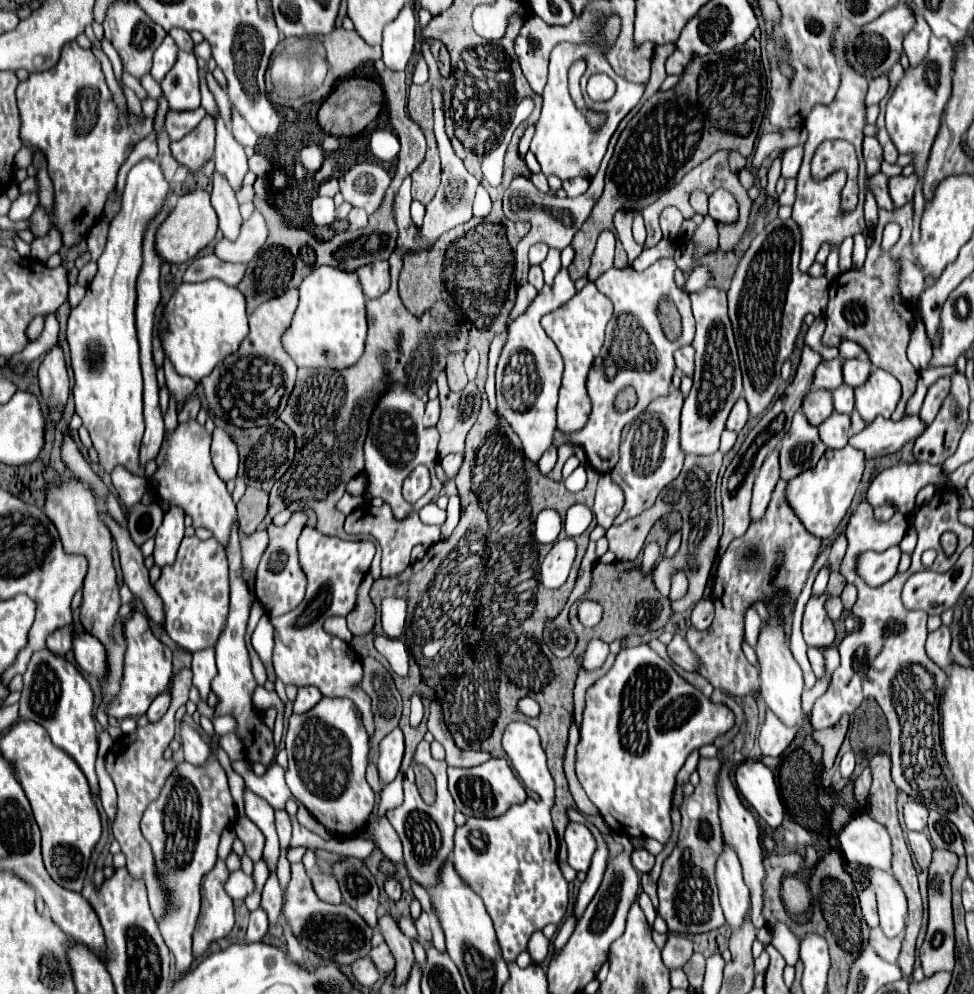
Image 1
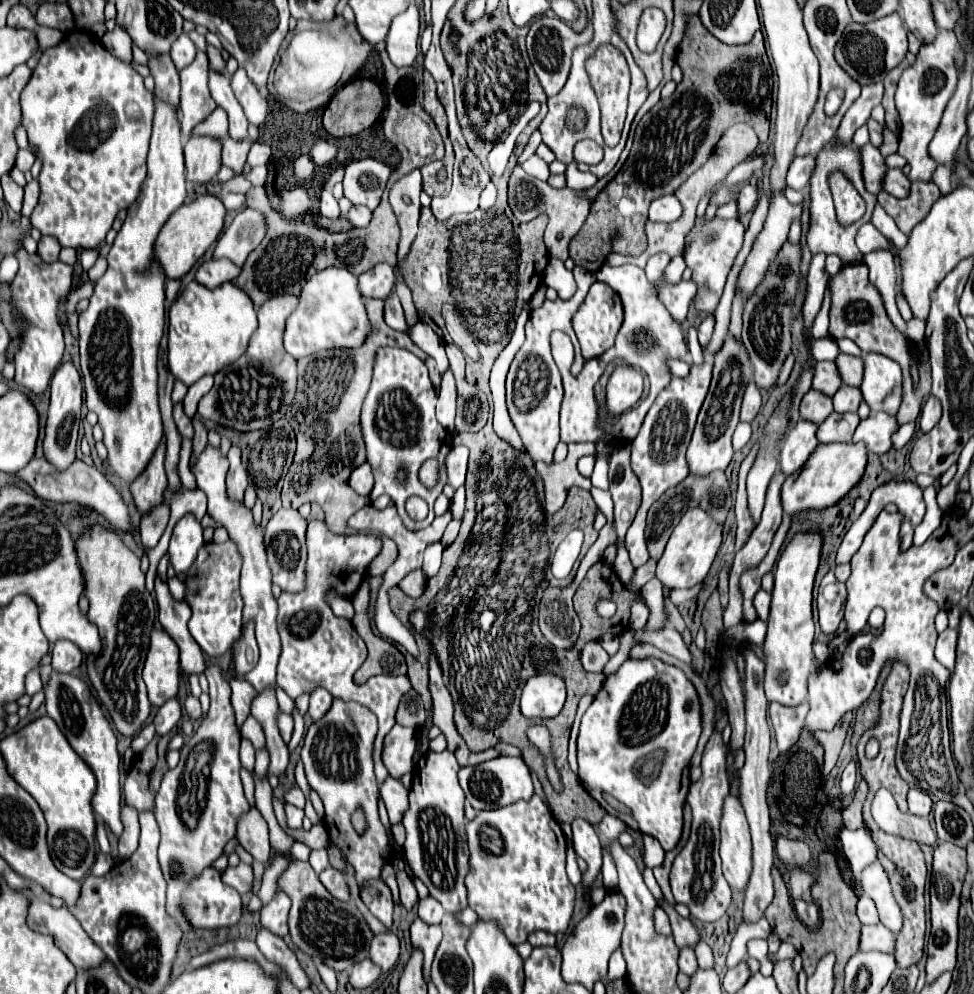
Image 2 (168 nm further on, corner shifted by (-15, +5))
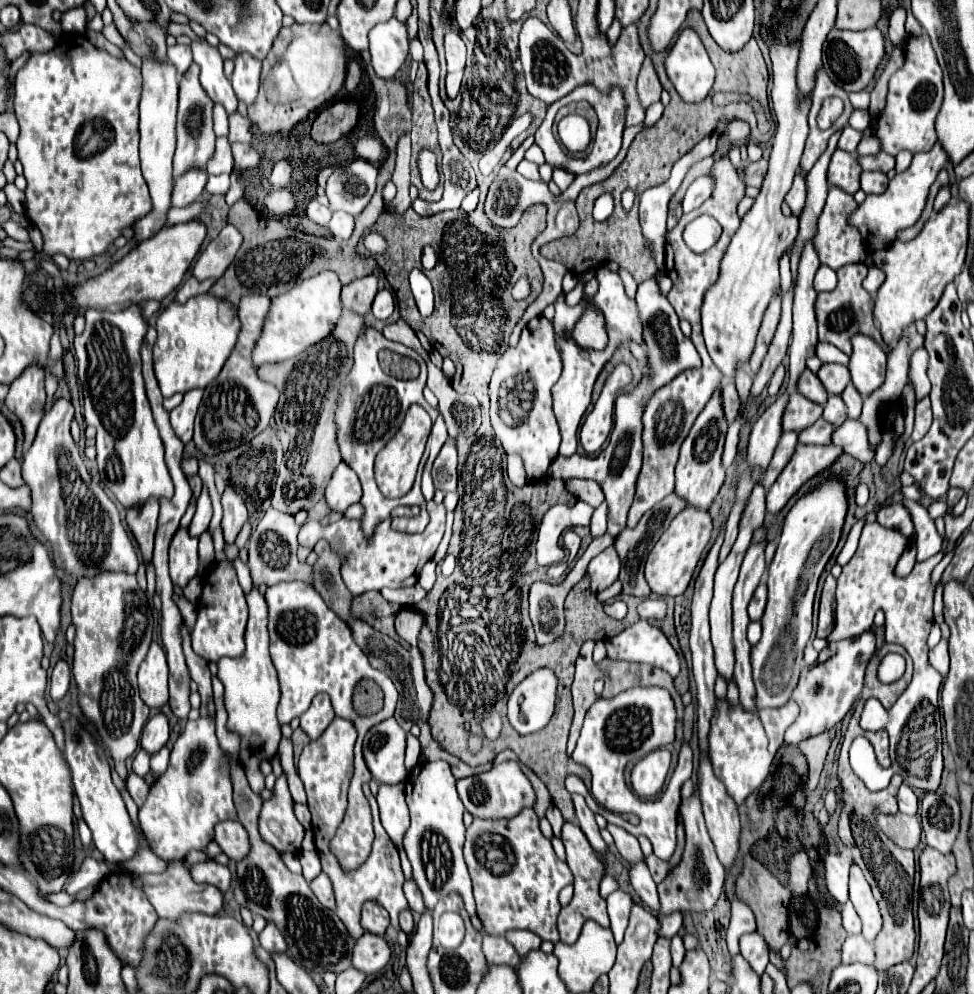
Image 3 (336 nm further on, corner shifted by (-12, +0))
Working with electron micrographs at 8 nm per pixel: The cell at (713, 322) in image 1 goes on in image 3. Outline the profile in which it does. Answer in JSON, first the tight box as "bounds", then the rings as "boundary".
{"bounds":[674,391,728,511],"boundary":[[[716,391],[712,395],[712,399],[708,401],[708,405],[704,407],[704,411],[698,415],[688,437],[684,439],[684,443],[680,447],[680,457],[678,457],[678,463],[676,463],[674,493],[680,499],[684,499],[690,507],[696,507],[700,511],[708,511],[708,507],[712,505],[714,497],[718,495],[718,491],[724,483],[726,471],[722,469],[720,459],[722,459],[726,429],[728,429],[728,423],[724,419],[724,411],[722,411],[722,403],[720,403],[720,391]]]}

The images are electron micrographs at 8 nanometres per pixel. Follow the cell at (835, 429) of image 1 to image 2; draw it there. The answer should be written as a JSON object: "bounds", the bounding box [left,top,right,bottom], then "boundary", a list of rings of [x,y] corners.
{"bounds":[817,412,861,444],"boundary":[[[833,412],[817,430],[817,438],[823,444],[831,444],[831,442],[851,442],[855,426],[859,426],[861,418],[851,412],[851,414],[839,414]]]}

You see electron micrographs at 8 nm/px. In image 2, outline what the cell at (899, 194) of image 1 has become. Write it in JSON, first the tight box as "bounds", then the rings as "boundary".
{"bounds":[883,170,911,198],"boundary":[[[889,170],[883,180],[883,190],[893,194],[895,198],[905,198],[911,190],[911,180],[903,174],[903,170]]]}

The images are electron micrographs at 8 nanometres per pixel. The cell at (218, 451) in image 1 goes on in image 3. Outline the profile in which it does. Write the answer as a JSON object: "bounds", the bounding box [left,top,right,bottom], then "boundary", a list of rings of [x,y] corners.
{"bounds":[222,485,248,543],"boundary":[[[232,485],[226,487],[226,491],[222,493],[222,509],[224,509],[224,517],[222,517],[222,533],[224,533],[224,541],[226,543],[234,543],[242,525],[248,519],[248,509],[244,505],[244,499],[236,493],[236,489]]]}

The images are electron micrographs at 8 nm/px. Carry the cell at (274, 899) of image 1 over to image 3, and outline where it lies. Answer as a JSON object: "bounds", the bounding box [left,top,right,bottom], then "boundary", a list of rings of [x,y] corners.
{"bounds":[260,923,286,953],"boundary":[[[268,923],[264,927],[264,931],[260,933],[260,945],[268,951],[268,953],[284,953],[286,951],[286,941],[280,935],[280,931],[274,927],[274,923]]]}

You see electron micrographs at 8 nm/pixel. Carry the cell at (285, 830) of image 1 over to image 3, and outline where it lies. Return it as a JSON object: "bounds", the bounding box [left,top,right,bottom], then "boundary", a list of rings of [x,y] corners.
{"bounds":[258,777,304,853],"boundary":[[[278,777],[272,789],[272,797],[262,803],[258,831],[278,853],[300,853],[304,839],[304,827],[294,815],[294,801],[288,791],[286,777]]]}

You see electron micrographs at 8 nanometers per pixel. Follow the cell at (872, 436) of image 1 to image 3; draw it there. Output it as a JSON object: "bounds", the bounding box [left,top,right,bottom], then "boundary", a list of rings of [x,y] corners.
{"bounds":[832,419,874,463],"boundary":[[[846,419],[844,425],[836,427],[832,433],[832,445],[840,447],[844,453],[856,457],[862,463],[870,463],[874,459],[874,451],[870,449],[866,427],[860,421]]]}

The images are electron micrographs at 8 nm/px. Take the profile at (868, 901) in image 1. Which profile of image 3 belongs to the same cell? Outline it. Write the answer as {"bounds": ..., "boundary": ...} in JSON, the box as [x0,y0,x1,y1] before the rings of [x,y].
{"bounds":[840,901,860,935],"boundary":[[[850,901],[840,909],[840,913],[842,913],[842,925],[844,925],[846,933],[848,935],[860,933],[860,917],[856,915],[856,911],[854,911],[854,907],[852,907]]]}

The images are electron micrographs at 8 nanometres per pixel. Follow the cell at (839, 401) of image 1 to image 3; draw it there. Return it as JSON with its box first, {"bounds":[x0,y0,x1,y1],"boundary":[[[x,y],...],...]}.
{"bounds":[822,395,846,427],"boundary":[[[830,395],[828,401],[826,401],[826,405],[824,405],[822,417],[824,417],[828,423],[836,425],[836,427],[838,427],[840,423],[844,423],[844,421],[846,421],[846,405],[844,405],[844,401],[842,401],[838,395]]]}

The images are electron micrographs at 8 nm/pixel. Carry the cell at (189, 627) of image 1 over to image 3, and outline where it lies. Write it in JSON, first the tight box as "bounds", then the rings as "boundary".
{"bounds":[192,563,248,661],"boundary":[[[216,563],[214,571],[204,575],[204,591],[198,603],[198,621],[192,631],[192,649],[206,661],[218,661],[222,657],[236,657],[244,653],[244,629],[248,619],[248,607],[244,591],[236,579],[236,571],[230,563]]]}

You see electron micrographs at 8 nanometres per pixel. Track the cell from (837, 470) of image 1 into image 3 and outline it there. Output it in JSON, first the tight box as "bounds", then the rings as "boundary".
{"bounds":[766,445,840,513],"boundary":[[[796,445],[796,451],[780,477],[774,481],[774,485],[766,493],[766,511],[778,513],[788,499],[816,473],[830,467],[840,455],[840,447],[834,445]]]}

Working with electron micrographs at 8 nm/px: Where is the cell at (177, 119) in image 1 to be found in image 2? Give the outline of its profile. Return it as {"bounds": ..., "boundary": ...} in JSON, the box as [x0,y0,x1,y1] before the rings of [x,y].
{"bounds":[195,108,227,140],"boundary":[[[215,108],[199,126],[195,126],[197,136],[215,136],[225,140],[227,138],[227,114],[221,108]]]}

